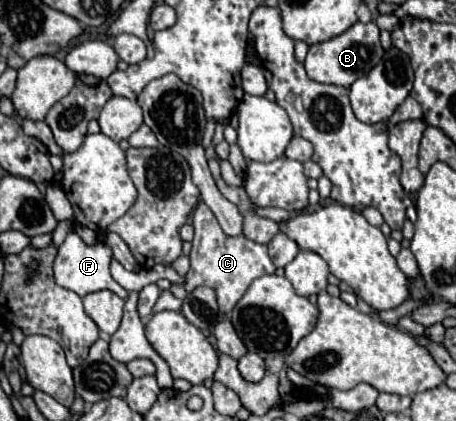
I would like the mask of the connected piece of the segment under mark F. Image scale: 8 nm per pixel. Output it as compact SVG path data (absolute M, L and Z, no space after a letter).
M75 231L67 233L67 239L63 241L63 245L57 249L57 257L53 261L53 275L55 275L55 283L75 291L79 297L85 297L87 293L93 291L101 291L101 289L111 289L115 291L121 299L127 299L127 291L111 277L109 273L109 261L111 261L111 249L105 243L97 243L97 245L87 245Z

